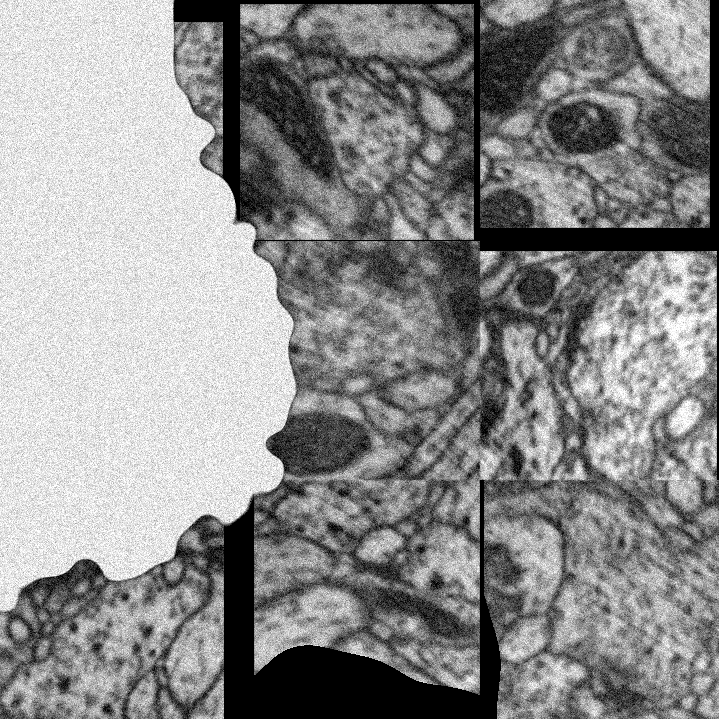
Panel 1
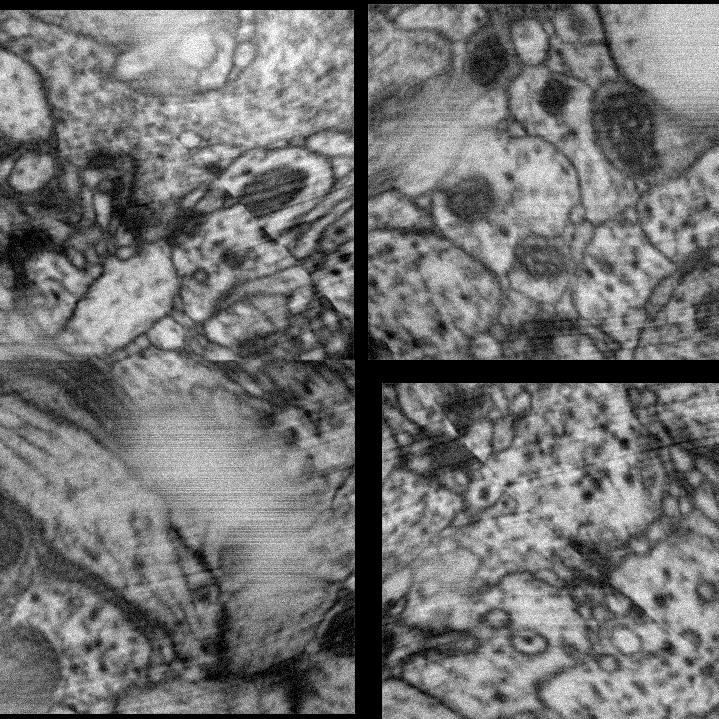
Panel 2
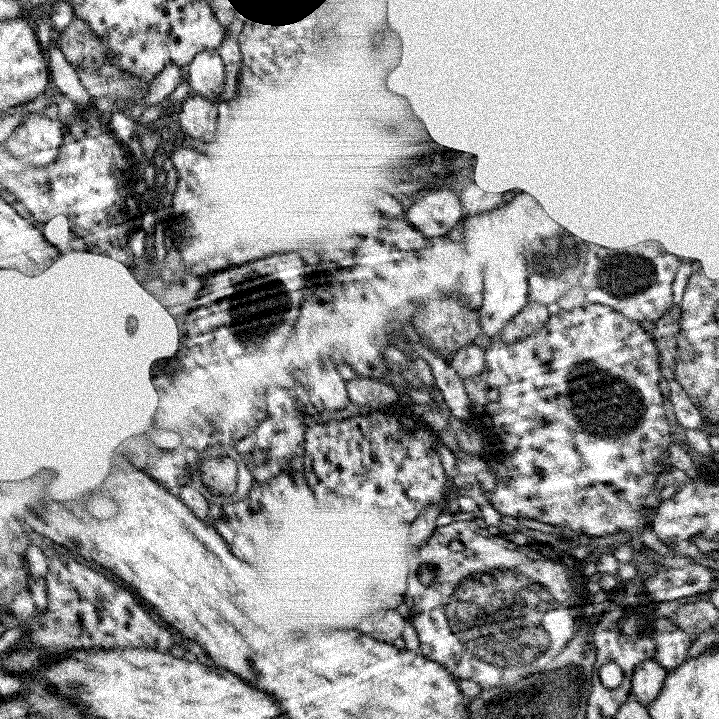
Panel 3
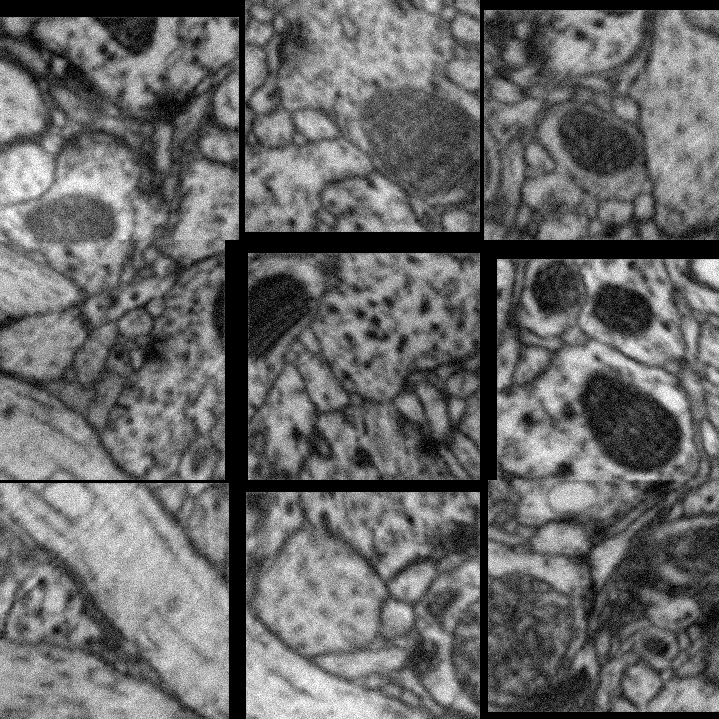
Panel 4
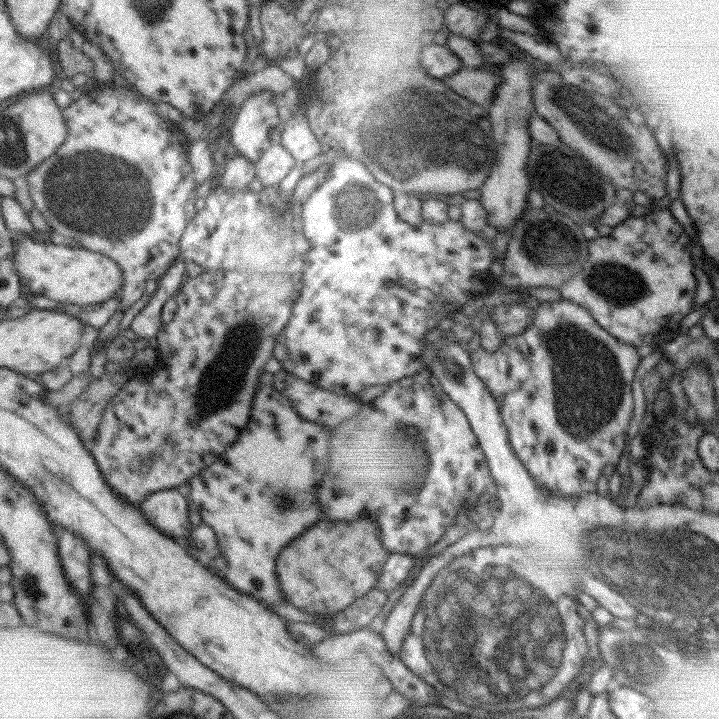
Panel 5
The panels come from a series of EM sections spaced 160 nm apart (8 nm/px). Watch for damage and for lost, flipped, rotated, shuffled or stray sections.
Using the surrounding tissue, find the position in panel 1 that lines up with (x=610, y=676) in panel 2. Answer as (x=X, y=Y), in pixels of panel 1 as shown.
(x=72, y=674)

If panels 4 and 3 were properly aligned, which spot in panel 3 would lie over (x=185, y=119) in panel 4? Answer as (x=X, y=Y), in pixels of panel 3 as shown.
(x=173, y=108)

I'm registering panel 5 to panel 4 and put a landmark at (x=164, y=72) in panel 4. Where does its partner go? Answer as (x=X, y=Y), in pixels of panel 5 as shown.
(x=176, y=58)

